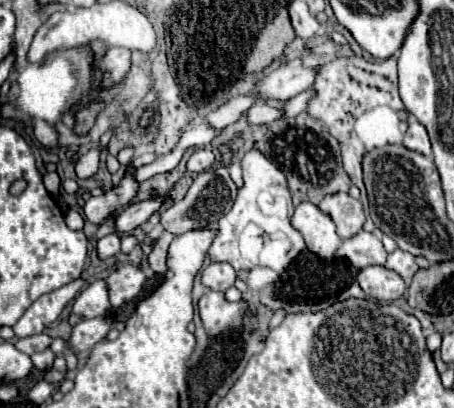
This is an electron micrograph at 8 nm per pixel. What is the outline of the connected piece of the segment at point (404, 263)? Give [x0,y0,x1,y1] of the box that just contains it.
[384,250,418,284]

